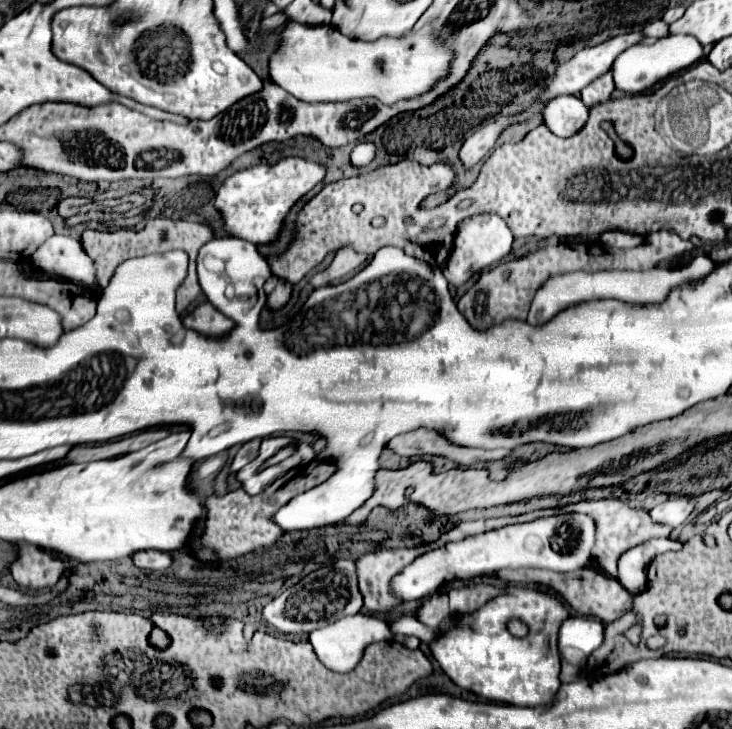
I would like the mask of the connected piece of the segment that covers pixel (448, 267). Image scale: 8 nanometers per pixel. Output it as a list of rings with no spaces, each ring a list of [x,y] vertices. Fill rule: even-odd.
[[[480,213],[480,215],[468,217],[466,221],[458,223],[452,253],[450,253],[448,261],[444,265],[440,265],[440,269],[452,285],[462,285],[474,273],[478,273],[484,267],[490,267],[490,265],[498,263],[502,257],[506,257],[510,253],[512,239],[514,237],[512,237],[512,231],[508,229],[506,221],[502,221],[502,217],[498,217],[496,213]]]

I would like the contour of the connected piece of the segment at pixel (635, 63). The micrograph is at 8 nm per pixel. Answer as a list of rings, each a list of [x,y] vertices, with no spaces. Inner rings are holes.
[[[670,35],[664,39],[658,39],[652,45],[632,45],[626,51],[622,51],[614,65],[612,65],[612,77],[614,77],[614,85],[616,89],[624,91],[624,93],[642,93],[646,89],[650,89],[652,85],[656,85],[658,81],[664,81],[668,77],[672,77],[678,71],[688,69],[690,65],[694,65],[696,61],[700,61],[704,57],[702,53],[702,45],[690,37],[690,35]]]

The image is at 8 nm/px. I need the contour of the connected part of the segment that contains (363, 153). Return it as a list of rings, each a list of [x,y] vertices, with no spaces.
[[[360,141],[352,151],[352,163],[356,167],[366,167],[372,159],[374,159],[374,145],[366,143],[366,141]]]

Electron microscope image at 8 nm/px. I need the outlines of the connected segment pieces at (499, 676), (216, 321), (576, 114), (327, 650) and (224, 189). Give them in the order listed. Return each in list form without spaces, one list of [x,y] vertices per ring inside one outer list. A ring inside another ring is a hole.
[[[506,585],[502,593],[482,605],[482,609],[470,615],[456,615],[452,627],[430,643],[430,651],[442,671],[466,691],[488,701],[518,707],[546,705],[560,689],[558,629],[566,617],[570,617],[570,611],[558,593],[550,589]],[[512,617],[528,625],[530,633],[524,639],[508,633],[506,623]]]
[[[202,301],[190,313],[184,315],[184,325],[188,329],[196,329],[198,333],[220,337],[234,327],[234,321],[224,317],[214,305],[210,305],[210,301]]]
[[[560,95],[546,103],[542,111],[544,125],[556,137],[572,137],[576,135],[588,121],[590,109],[574,95]]]
[[[358,613],[352,617],[344,617],[344,619],[338,619],[338,621],[326,625],[326,627],[312,631],[312,645],[314,645],[318,659],[338,673],[347,673],[354,669],[362,658],[366,645],[390,641],[392,638],[386,619],[380,615],[372,615],[372,613]]]
[[[288,157],[276,165],[256,165],[234,173],[220,187],[214,207],[222,215],[224,231],[230,237],[250,241],[254,245],[274,243],[284,227],[284,219],[290,209],[312,191],[324,177],[324,167],[302,157]]]

